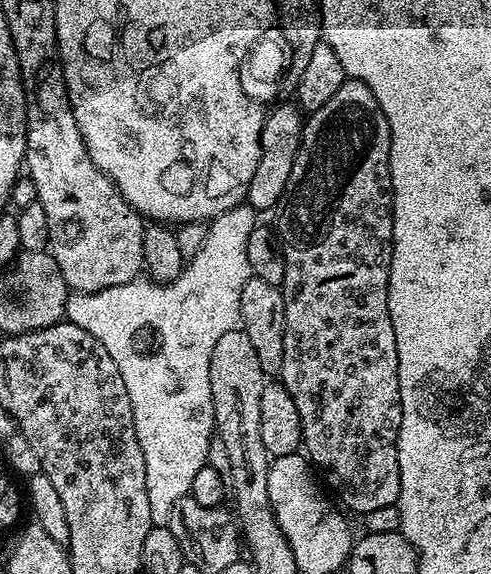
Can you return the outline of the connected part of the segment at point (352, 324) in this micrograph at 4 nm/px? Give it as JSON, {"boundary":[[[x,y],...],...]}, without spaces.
{"boundary":[[[348,79],[342,85],[342,89],[338,89],[338,93],[334,93],[334,97],[330,97],[330,101],[326,101],[326,105],[322,105],[322,109],[311,112],[307,116],[298,157],[294,157],[294,169],[290,169],[290,181],[286,181],[286,189],[274,211],[274,216],[276,215],[274,230],[280,236],[286,261],[286,273],[282,284],[284,336],[282,337],[282,365],[278,372],[278,379],[284,384],[286,393],[290,393],[290,397],[294,397],[294,405],[298,405],[298,417],[302,421],[302,447],[307,458],[315,464],[326,483],[326,478],[328,478],[327,486],[329,488],[332,486],[336,490],[335,498],[349,512],[351,512],[350,510],[357,511],[361,516],[374,509],[391,507],[400,497],[400,470],[398,469],[396,438],[402,425],[402,405],[400,404],[400,386],[398,385],[398,345],[394,337],[394,325],[390,321],[390,309],[388,308],[388,278],[392,264],[391,144],[390,125],[386,121],[386,113],[382,113],[382,105],[378,105],[378,97],[374,97],[374,93],[370,93],[370,89],[362,81]]]}

